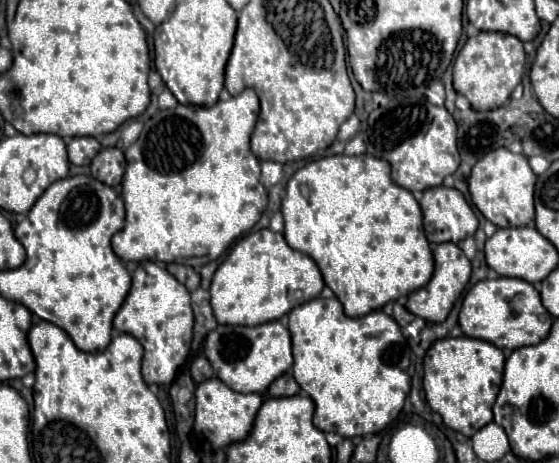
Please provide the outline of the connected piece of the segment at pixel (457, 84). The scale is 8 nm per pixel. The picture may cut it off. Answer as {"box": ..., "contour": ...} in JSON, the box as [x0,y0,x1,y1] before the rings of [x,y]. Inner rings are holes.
{"box":[454,32,526,110],"contour":[[[480,32],[462,46],[454,60],[454,90],[464,94],[472,108],[492,110],[508,104],[512,90],[520,84],[524,74],[526,52],[522,42],[512,34]]]}

